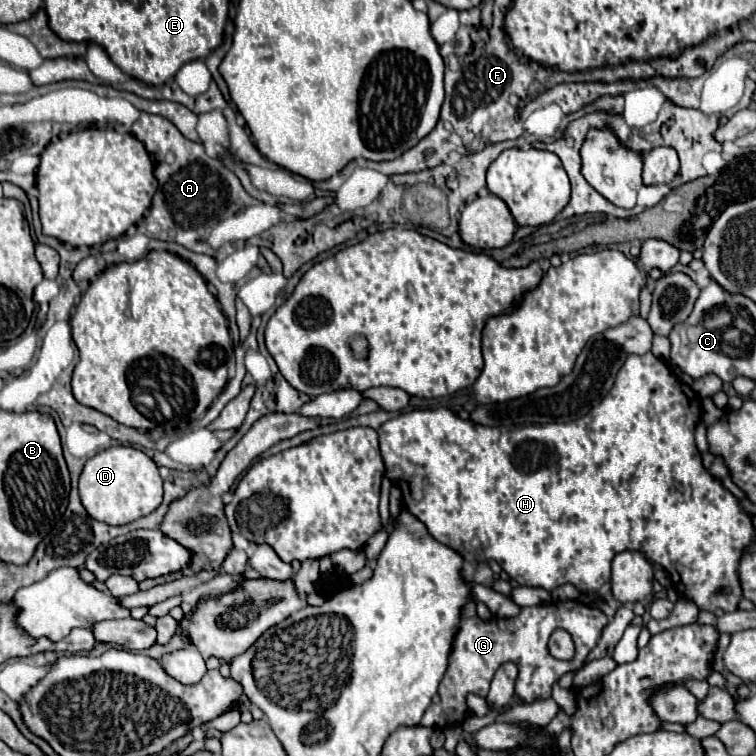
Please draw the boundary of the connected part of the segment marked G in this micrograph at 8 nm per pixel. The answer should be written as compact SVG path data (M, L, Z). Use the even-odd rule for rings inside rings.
M549 601L535 607L525 607L517 617L511 619L491 619L481 621L475 613L475 603L467 603L463 609L463 619L459 633L453 641L453 651L449 657L447 673L439 685L439 703L433 703L423 719L421 727L433 727L439 731L455 729L465 723L469 717L467 707L467 693L475 693L479 697L487 697L489 683L495 675L495 671L511 661L519 667L517 677L517 695L523 703L535 703L551 697L551 689L555 681L565 673L577 673L587 655L595 649L599 643L599 637L603 633L603 627L609 623L607 615L591 605L585 605L581 601ZM555 629L565 629L575 643L575 657L569 661L559 661L549 653L549 637Z

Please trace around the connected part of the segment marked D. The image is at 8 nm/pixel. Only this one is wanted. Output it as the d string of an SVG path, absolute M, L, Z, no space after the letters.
M111 447L91 457L79 477L79 495L87 513L107 525L127 525L155 511L163 501L163 479L157 465L133 447Z

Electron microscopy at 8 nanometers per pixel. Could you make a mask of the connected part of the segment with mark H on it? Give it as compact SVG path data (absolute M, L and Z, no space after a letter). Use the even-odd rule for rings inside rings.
M653 353L647 355L629 355L621 371L617 373L615 385L609 391L609 395L585 417L569 423L549 423L549 425L517 425L517 427L481 427L473 421L463 421L449 409L425 409L425 411L409 411L405 415L399 415L395 419L389 419L379 427L379 443L381 443L381 457L385 463L385 477L391 479L393 485L399 487L403 495L405 509L425 523L429 535L437 539L439 543L455 549L461 553L471 565L497 561L501 569L515 579L519 585L527 587L543 587L547 591L553 591L561 583L571 583L579 591L597 591L601 585L609 583L611 579L611 561L617 553L633 549L645 553L645 557L653 563L659 563L665 567L665 571L671 575L673 585L681 595L695 601L695 605L701 611L737 611L737 605L741 601L741 581L737 579L737 559L745 553L749 545L755 543L755 527L753 527L753 515L745 513L741 509L739 499L723 487L719 479L715 479L701 461L701 453L695 445L695 427L699 423L701 403L697 395L681 383L669 367L657 359Z

